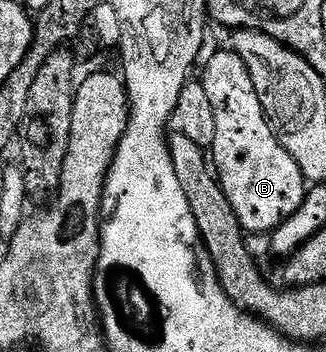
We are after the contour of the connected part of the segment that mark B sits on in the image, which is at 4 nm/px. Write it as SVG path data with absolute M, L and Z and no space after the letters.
M231 50L225 52L216 52L208 60L208 65L204 68L204 77L202 83L206 90L206 98L210 100L210 106L214 110L214 142L210 145L210 153L212 152L212 160L210 156L210 164L216 167L214 171L215 179L218 181L218 187L224 192L226 202L230 206L230 210L236 215L236 220L239 222L241 229L245 233L265 232L271 234L276 231L279 224L283 224L286 218L290 218L294 214L294 210L298 210L298 206L302 206L304 194L306 191L306 181L302 170L298 170L298 162L294 162L294 158L290 158L290 154L286 154L286 150L282 150L282 146L278 142L278 138L272 132L272 127L268 124L266 114L262 110L262 106L258 102L258 94L254 90L254 82L250 78L250 70L246 70L246 62L242 62L242 58L238 58L238 54Z

